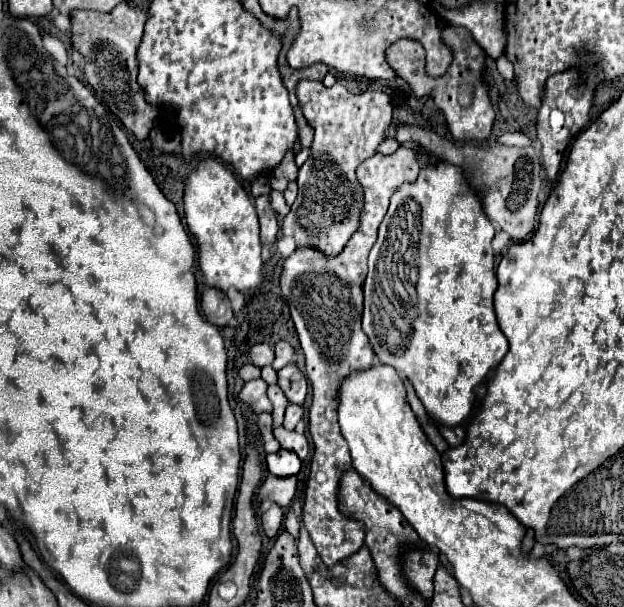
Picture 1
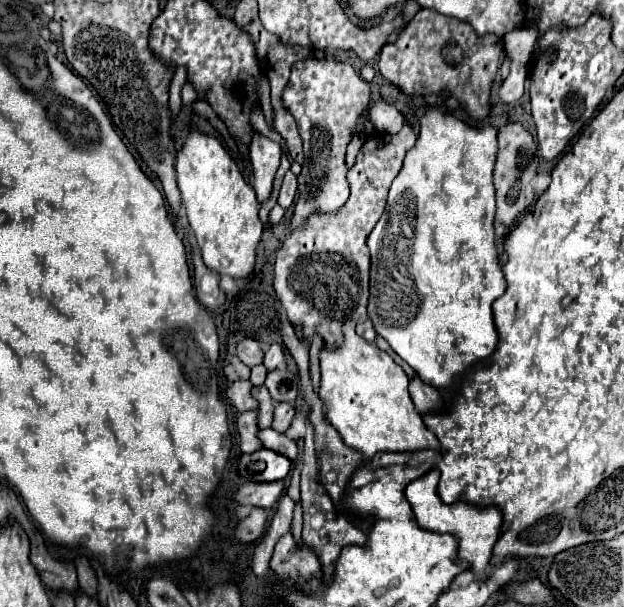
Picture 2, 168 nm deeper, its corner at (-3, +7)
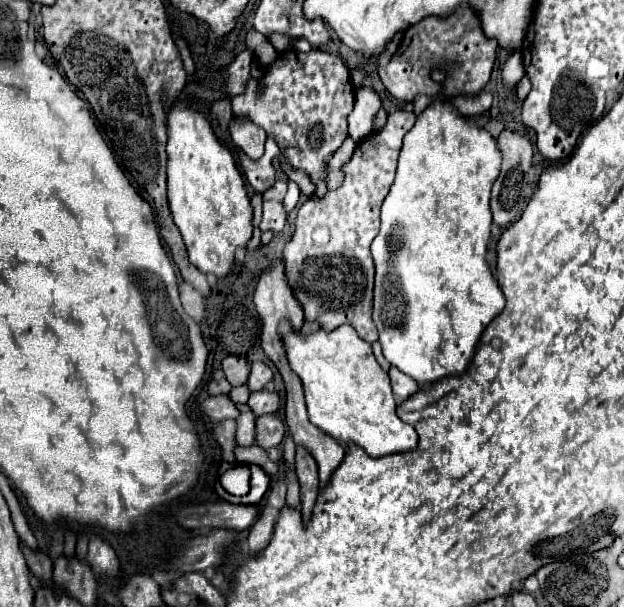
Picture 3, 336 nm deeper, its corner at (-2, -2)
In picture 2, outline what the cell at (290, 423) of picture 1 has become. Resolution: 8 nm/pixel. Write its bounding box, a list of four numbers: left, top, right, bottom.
[271,403,295,433]

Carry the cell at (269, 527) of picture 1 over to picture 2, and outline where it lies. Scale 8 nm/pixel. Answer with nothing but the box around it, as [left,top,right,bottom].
[237,509,269,543]

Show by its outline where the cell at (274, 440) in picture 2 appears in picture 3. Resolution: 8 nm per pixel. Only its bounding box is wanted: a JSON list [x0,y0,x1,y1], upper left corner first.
[236,446,278,478]

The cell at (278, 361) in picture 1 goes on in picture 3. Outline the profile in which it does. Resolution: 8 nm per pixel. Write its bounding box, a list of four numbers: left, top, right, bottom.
[246,362,272,392]

